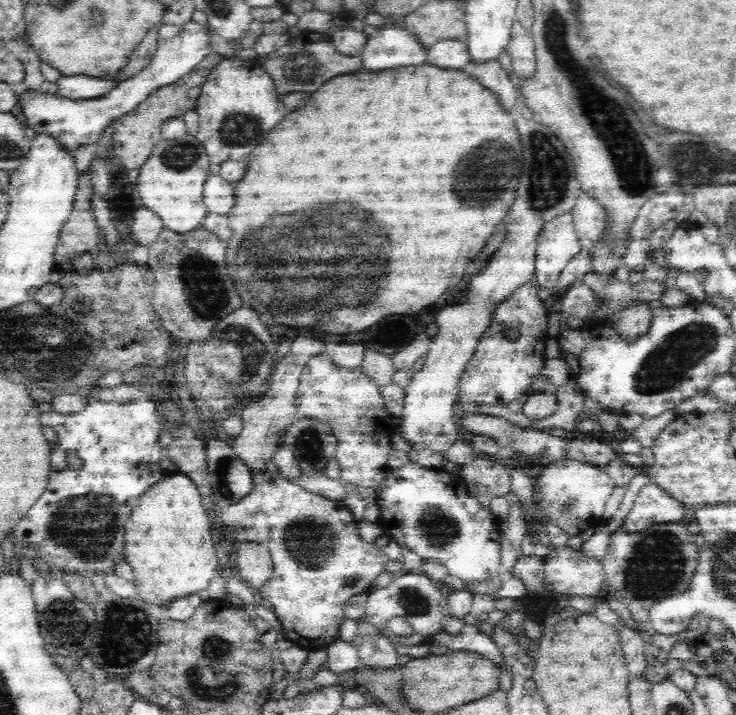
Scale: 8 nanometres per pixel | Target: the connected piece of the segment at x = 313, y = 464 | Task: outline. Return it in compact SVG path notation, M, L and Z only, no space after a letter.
M298 417L285 430L284 446L288 447L306 476L325 472L326 462L335 456L337 440L330 425L320 419Z

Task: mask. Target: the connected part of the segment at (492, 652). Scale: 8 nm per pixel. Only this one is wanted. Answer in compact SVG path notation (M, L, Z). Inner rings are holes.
M467 620L464 630L457 636L447 634L444 631L438 632L432 639L431 644L444 646L452 652L474 652L492 660L503 672L506 670L504 656L496 647L494 640L478 628L477 623Z

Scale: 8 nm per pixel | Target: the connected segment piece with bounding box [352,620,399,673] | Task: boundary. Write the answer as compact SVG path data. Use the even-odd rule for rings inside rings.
M366 620L359 625L358 634L352 644L357 648L364 667L384 673L398 666L399 656L388 641L388 636L380 635Z

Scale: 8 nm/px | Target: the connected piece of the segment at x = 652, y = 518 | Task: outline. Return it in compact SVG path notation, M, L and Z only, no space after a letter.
M646 484L636 495L624 524L620 529L638 532L655 524L680 522L685 506L656 484Z

